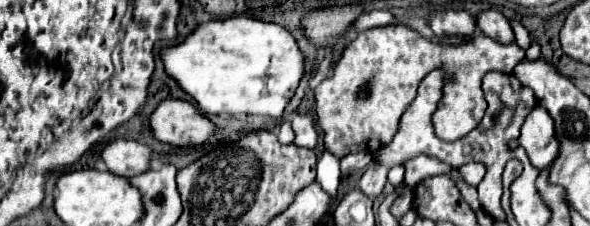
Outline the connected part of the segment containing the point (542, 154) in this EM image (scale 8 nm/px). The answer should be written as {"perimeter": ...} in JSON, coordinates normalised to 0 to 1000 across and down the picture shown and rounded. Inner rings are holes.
{"perimeter":[[[907,469],[883,566],[883,637],[907,743],[934,735],[941,673],[947,664],[941,619],[941,566],[931,496],[920,469]]]}

